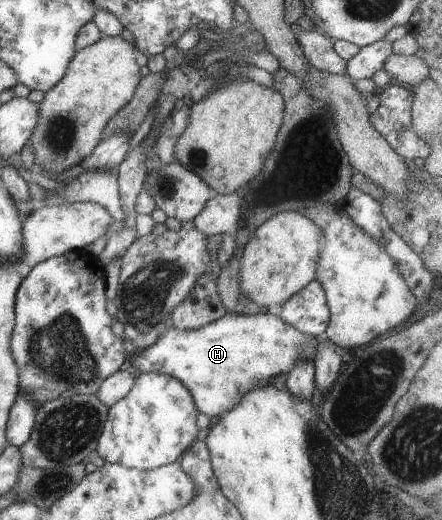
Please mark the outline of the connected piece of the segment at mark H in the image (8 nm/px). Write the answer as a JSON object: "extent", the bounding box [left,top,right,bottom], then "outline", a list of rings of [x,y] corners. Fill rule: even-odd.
{"extent":[125,312,318,417],"outline":[[[226,312],[212,323],[192,331],[176,329],[169,325],[164,333],[156,337],[156,341],[150,347],[137,350],[137,354],[130,354],[125,367],[131,371],[136,369],[140,374],[156,371],[178,379],[190,393],[198,413],[204,413],[208,417],[218,417],[228,409],[232,409],[236,403],[240,403],[240,399],[244,399],[248,391],[280,381],[298,359],[314,361],[312,357],[316,355],[316,343],[318,343],[317,337],[296,331],[292,325],[284,323],[280,317],[268,312],[252,315]]]}

